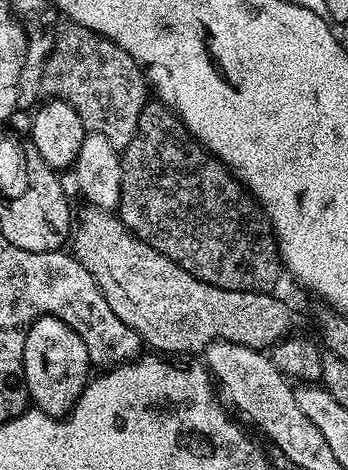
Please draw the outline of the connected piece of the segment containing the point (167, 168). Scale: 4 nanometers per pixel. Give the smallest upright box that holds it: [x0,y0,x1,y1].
[118,101,282,294]

